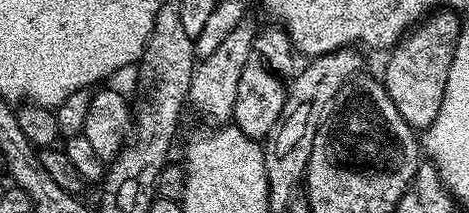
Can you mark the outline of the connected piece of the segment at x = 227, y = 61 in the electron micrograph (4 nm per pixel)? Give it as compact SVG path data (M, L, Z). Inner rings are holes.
M242 21L227 37L223 37L223 41L219 41L219 45L211 54L204 56L194 66L187 103L203 118L210 119L210 124L225 125L232 120L235 93L239 93L239 77L243 77L243 65L247 65L251 57L253 40L258 34L259 27L249 21Z

